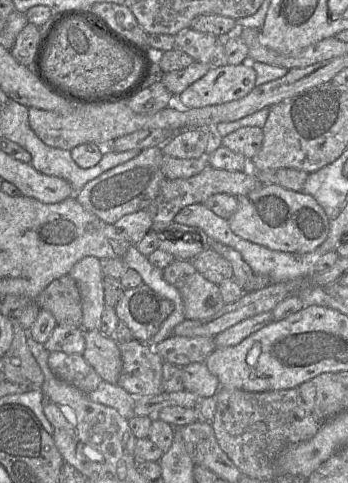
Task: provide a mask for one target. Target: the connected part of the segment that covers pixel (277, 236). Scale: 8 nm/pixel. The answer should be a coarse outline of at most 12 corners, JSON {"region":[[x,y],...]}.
{"region":[[264,184],[227,220],[271,250],[309,253],[329,219],[310,194]]}

